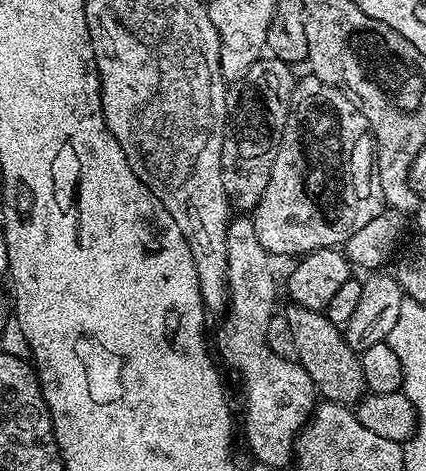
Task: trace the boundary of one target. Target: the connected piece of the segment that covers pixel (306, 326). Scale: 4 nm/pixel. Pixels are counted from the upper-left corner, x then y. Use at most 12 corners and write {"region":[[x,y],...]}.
{"region":[[287,305],[294,358],[327,402],[367,393],[359,351],[320,310]]}

